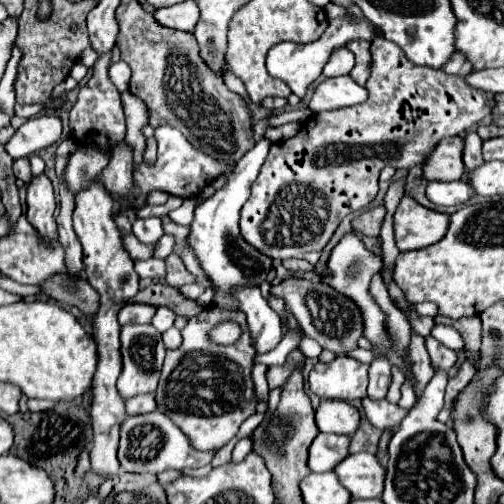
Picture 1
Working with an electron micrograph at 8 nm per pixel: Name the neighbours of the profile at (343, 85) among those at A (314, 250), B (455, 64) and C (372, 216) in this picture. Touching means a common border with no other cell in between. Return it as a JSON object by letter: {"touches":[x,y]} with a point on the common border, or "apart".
{"A":{"touches":[345,107]},"B":"apart","C":"apart"}

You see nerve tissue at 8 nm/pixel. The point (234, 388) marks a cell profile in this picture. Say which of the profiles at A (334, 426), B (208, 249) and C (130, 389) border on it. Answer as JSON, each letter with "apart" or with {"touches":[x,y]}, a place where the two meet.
{"A":"apart","B":{"touches":[219,308]},"C":{"touches":[160,372]}}

